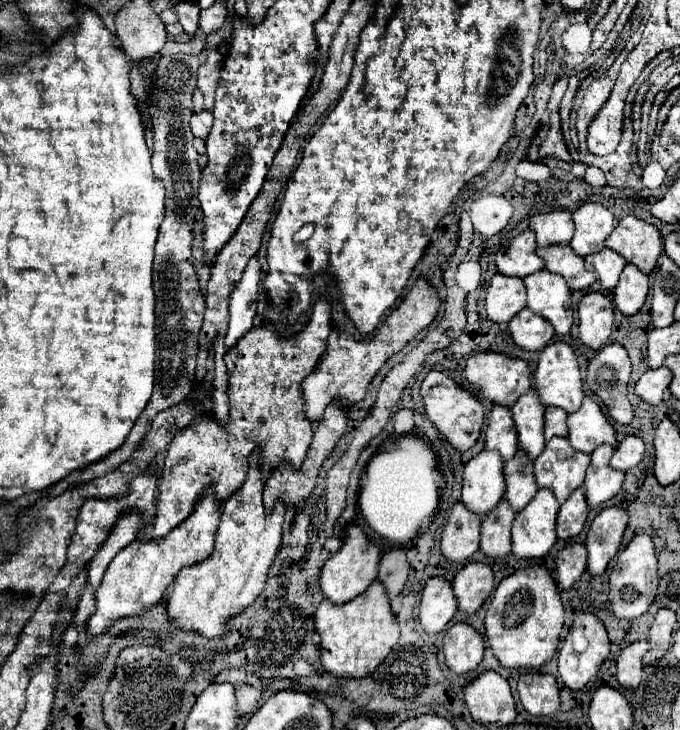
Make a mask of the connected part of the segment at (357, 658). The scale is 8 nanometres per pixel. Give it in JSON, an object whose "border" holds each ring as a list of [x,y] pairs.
{"border":[[[373,581],[365,593],[347,605],[331,605],[331,601],[323,599],[315,613],[315,627],[321,635],[321,663],[335,677],[359,679],[371,675],[399,641],[399,623],[381,581]]]}

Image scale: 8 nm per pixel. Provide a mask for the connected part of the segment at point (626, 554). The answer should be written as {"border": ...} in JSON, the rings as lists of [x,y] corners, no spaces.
{"border":[[[635,535],[631,543],[617,555],[617,563],[609,575],[609,599],[613,613],[619,619],[637,619],[641,617],[657,595],[657,555],[649,535]]]}

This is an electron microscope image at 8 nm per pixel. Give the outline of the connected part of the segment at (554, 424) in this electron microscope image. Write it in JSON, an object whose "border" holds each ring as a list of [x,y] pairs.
{"border":[[[559,407],[545,409],[545,441],[551,437],[567,437],[567,413]]]}

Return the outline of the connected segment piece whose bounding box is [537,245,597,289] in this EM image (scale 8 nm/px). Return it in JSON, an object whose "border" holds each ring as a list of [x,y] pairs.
{"border":[[[569,245],[537,247],[537,255],[545,261],[551,273],[563,275],[571,289],[587,289],[597,281],[597,273],[587,271],[583,265],[583,257],[575,255]]]}

